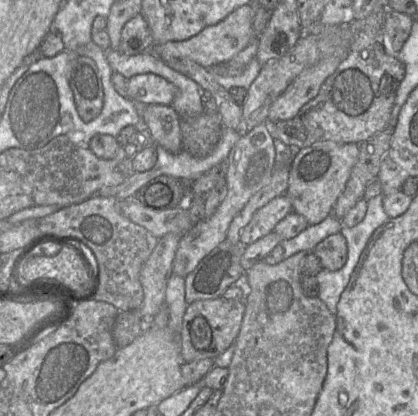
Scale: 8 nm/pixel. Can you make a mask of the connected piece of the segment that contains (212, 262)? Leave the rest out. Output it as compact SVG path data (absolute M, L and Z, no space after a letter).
M225 240L200 261L197 267L185 277L185 300L188 305L199 300L221 297L228 287L246 273L240 262L244 247L246 246L241 243L235 244Z

